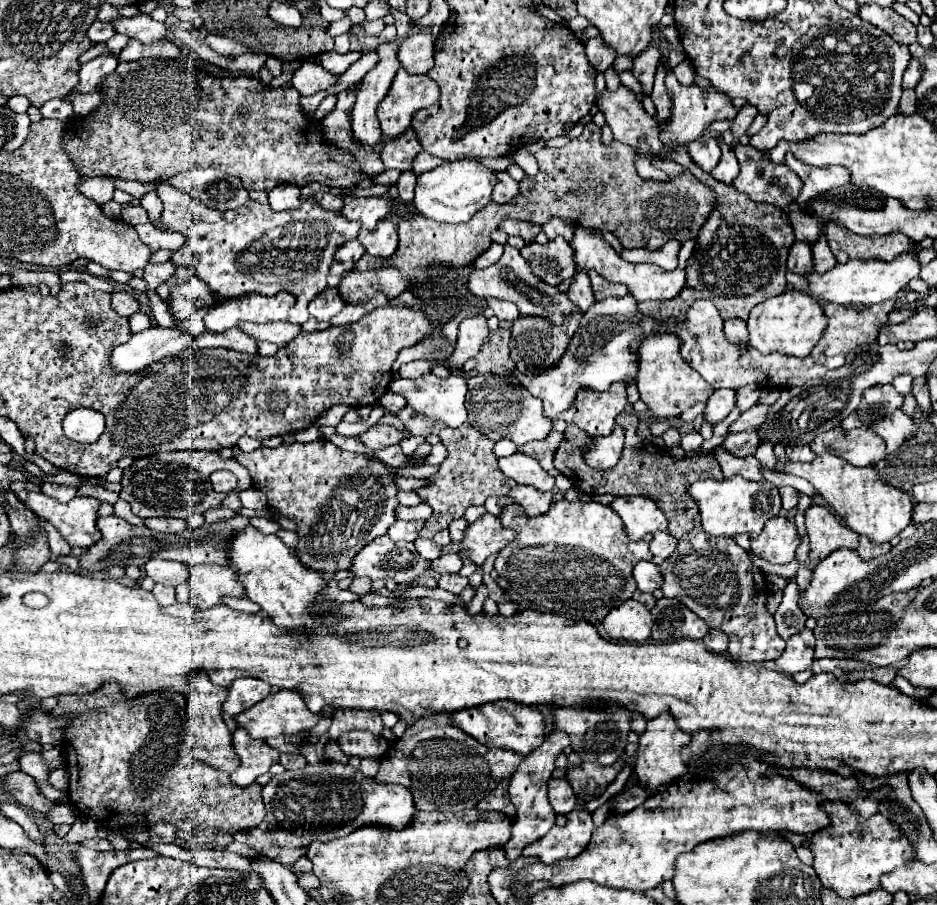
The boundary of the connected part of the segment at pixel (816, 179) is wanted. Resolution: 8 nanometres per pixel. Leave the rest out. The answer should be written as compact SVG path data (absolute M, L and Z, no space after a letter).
M786 156L786 166L790 166L800 180L804 182L804 188L798 196L798 204L804 204L804 200L810 200L814 196L818 196L820 192L828 192L836 186L844 186L848 184L848 170L840 168L840 166L832 166L832 168L816 168L816 166L808 166L800 160L796 160L794 156Z

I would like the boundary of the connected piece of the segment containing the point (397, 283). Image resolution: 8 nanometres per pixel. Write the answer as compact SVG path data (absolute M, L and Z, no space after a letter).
M376 268L368 272L352 270L340 282L340 294L350 304L362 304L368 310L386 306L408 288L408 280L396 272L396 268Z

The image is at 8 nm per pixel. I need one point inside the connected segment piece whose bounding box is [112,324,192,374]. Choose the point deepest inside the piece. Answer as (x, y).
(156, 343)

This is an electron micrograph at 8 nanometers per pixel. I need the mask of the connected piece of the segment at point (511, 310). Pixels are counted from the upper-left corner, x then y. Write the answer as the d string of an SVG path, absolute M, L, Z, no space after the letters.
M486 300L488 308L494 310L494 314L498 316L498 320L506 320L506 322L514 322L520 312L514 304L508 304L508 302L502 302L502 300Z

